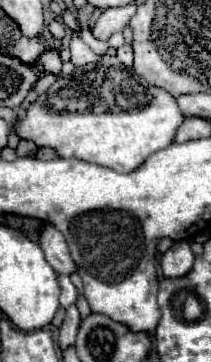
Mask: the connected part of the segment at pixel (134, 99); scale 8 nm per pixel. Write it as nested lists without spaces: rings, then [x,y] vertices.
[[[102,54],[98,62],[76,68],[68,78],[58,78],[48,92],[40,94],[40,98],[30,104],[26,118],[18,124],[16,130],[20,138],[36,142],[38,148],[56,148],[62,158],[80,158],[116,172],[132,172],[144,164],[150,154],[168,148],[174,142],[176,130],[184,118],[186,116],[170,92],[150,86],[134,70],[126,68],[116,56]]]

